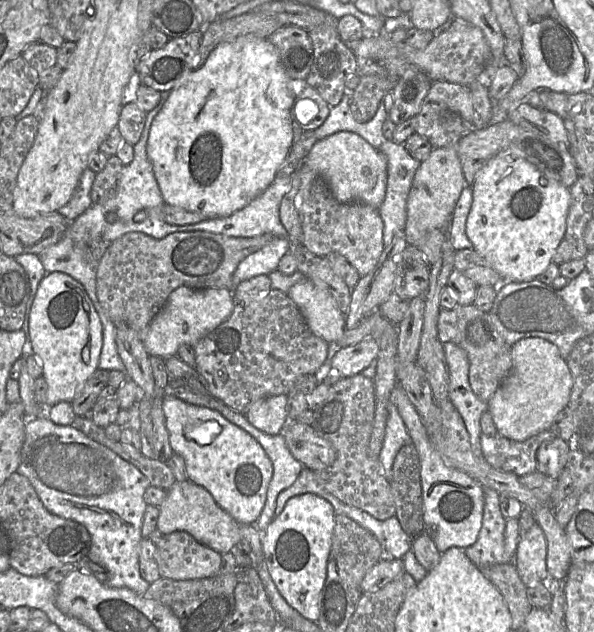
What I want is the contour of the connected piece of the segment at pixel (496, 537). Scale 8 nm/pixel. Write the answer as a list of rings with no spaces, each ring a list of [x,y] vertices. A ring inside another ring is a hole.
[[[483,487],[483,491],[482,526],[476,542],[464,552],[476,566],[512,563],[504,547],[506,519],[500,510],[499,493],[489,487]]]

